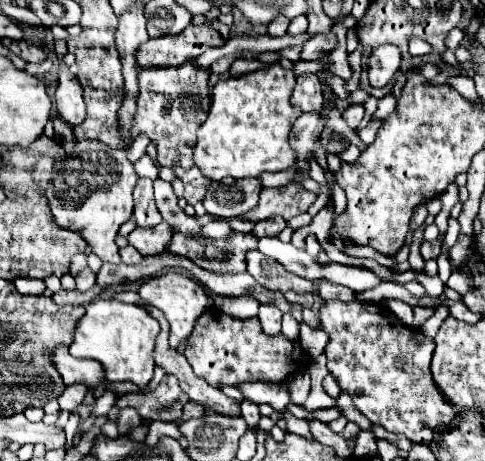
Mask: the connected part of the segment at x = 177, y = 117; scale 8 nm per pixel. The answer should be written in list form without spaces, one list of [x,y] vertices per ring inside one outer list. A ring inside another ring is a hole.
[[[185,62],[177,68],[143,68],[139,70],[139,96],[133,126],[129,128],[129,138],[145,134],[157,146],[157,160],[167,166],[185,184],[183,198],[187,204],[197,204],[203,200],[211,180],[201,174],[193,162],[193,148],[197,142],[197,128],[205,122],[207,110],[211,106],[209,98],[195,98],[189,94],[189,86],[207,86],[207,70],[197,68],[193,62]]]

